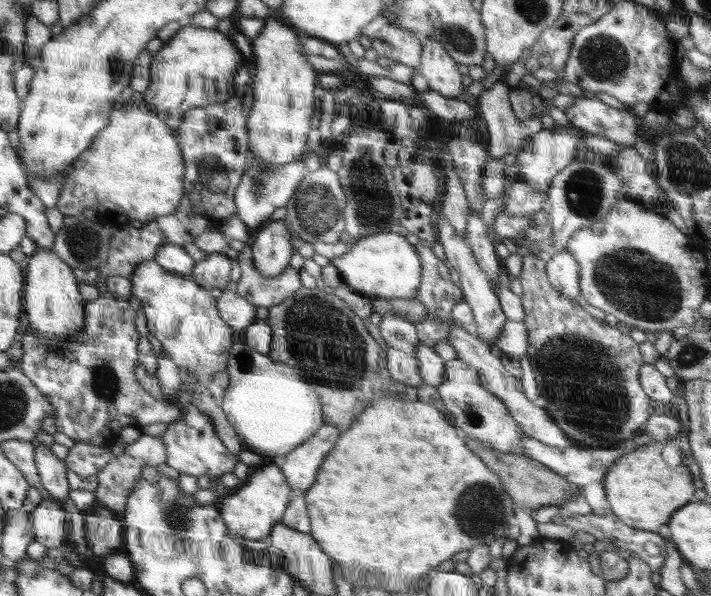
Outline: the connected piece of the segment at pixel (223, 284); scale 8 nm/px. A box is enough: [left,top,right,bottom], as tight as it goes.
[190,252,233,289]

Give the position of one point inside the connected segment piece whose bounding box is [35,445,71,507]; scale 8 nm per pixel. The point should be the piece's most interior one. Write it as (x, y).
(53, 473)

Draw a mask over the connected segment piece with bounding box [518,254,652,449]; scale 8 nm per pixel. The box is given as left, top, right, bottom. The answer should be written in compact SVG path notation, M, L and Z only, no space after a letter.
M537 255L525 256L518 276L522 285L524 327L528 332L528 358L536 375L539 396L548 400L545 411L580 449L616 448L622 442L628 445L639 436L652 413L652 400L639 382L639 369L644 365L639 344L624 335L615 322L600 321L585 312L578 302L562 296L548 280L546 261Z

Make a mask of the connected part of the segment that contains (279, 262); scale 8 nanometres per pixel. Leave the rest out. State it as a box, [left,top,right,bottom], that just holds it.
[251,220,295,278]

